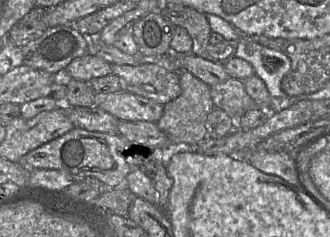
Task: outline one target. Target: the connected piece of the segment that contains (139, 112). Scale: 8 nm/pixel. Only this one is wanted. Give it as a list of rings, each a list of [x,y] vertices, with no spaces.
[[[128,91],[97,93],[96,106],[112,114],[119,121],[156,123],[164,110],[164,105]]]

